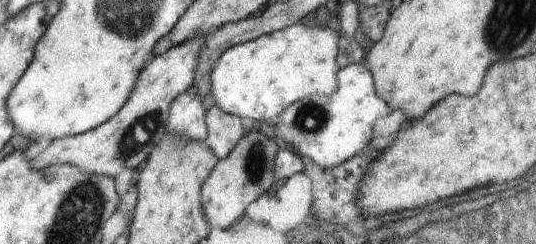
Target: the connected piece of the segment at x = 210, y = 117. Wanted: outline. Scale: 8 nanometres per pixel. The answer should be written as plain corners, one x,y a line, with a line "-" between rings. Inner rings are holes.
217,106
205,111
205,123
207,123
207,137
203,143
217,155
218,160
227,157
231,149
246,134
241,118
223,113

